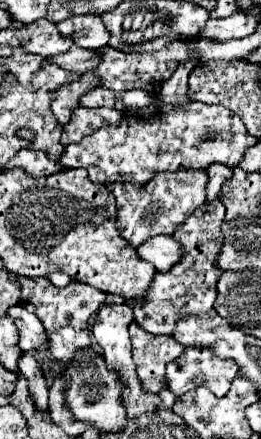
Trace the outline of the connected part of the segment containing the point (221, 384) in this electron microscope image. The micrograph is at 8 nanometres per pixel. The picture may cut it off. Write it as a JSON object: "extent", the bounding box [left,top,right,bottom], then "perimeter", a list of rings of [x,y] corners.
{"extent":[167,347,239,397],"perimeter":[[[187,347],[179,359],[167,367],[169,391],[177,397],[197,387],[207,387],[213,395],[223,397],[229,391],[239,367],[211,355],[205,347]]]}

